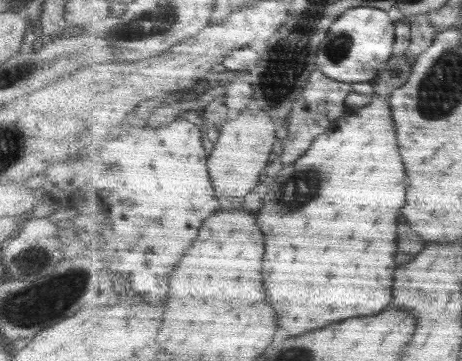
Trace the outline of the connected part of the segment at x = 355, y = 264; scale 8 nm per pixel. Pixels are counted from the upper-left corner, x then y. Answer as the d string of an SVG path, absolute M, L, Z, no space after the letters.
M375 96L372 103L362 108L350 111L326 133L316 139L312 148L306 152L300 160L284 167L276 177L262 174L260 178L265 186L269 187L267 197L264 198L262 210L258 212L258 224L262 224L262 230L266 232L266 294L270 296L270 302L274 304L274 310L278 312L278 324L282 324L284 330L288 330L290 336L308 334L312 330L324 328L332 322L356 318L356 316L374 316L384 312L392 300L394 300L394 274L396 274L396 254L398 254L398 218L400 210L406 204L406 168L404 160L400 156L400 144L396 136L396 120L391 101L383 100Z

